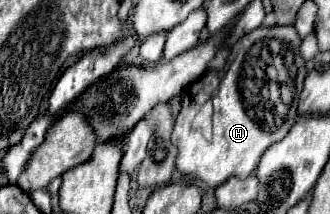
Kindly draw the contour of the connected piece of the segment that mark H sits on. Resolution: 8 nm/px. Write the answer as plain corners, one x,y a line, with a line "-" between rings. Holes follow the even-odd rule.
273,26
273,28
257,28
243,38
237,40
233,46
233,60
229,64
229,70
225,78
221,80
219,90
211,98
213,102
213,134
207,140
199,128
193,128
191,132
183,133
181,130
173,130
172,142
179,148
177,154
177,170
183,176
197,178
205,182
211,188
217,188
223,184
227,178
247,178
255,168
261,158
261,154
291,130
291,126
297,120
297,100
303,88
305,80
305,60
299,54
301,38
297,36
297,30
293,26
-
269,68
275,68
279,74
279,82
273,82
271,76
267,74

